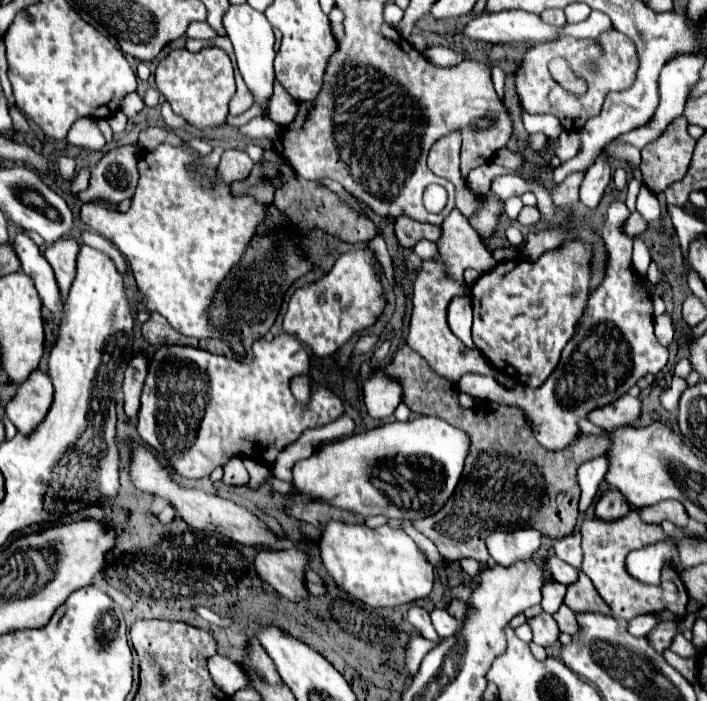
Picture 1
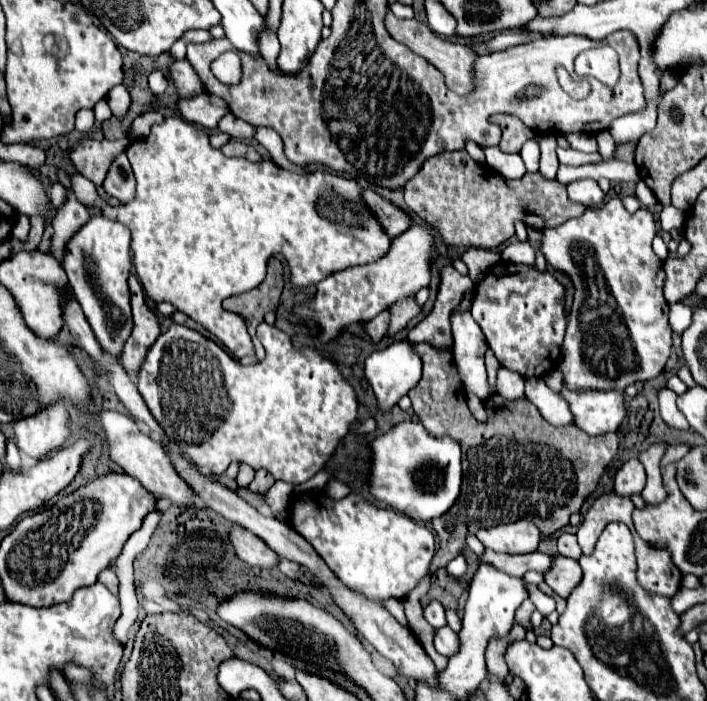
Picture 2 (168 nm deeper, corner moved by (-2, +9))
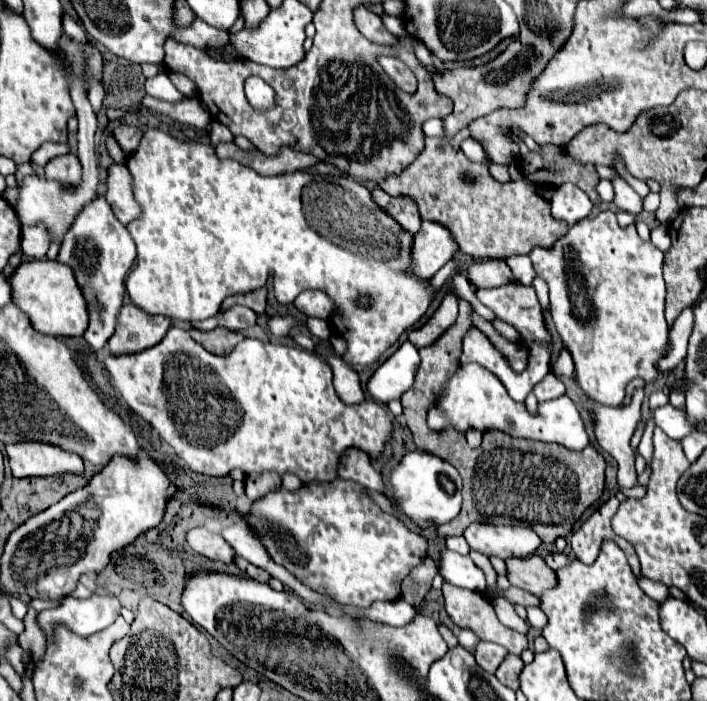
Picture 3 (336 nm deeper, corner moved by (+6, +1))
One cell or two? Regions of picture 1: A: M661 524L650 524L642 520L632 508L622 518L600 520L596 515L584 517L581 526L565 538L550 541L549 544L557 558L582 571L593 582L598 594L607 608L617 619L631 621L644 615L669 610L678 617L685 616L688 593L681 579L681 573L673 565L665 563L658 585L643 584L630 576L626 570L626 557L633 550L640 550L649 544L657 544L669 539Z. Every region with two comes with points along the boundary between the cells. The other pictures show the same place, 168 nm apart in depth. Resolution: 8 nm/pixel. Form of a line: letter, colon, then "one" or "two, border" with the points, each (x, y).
A: two, border (577, 529), (580, 535), (580, 549), (582, 553), (579, 569)

